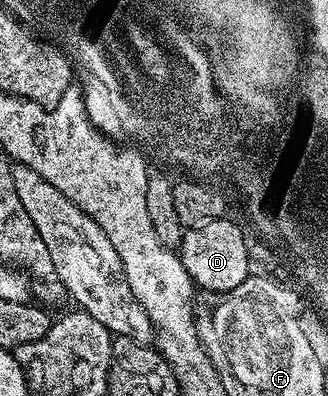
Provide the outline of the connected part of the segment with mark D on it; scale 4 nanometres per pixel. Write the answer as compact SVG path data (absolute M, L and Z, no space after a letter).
M228 218L211 220L196 228L188 228L182 233L177 247L177 255L185 266L189 278L196 289L207 292L230 294L234 288L247 280L249 258L247 257L247 237L244 229L239 228Z

